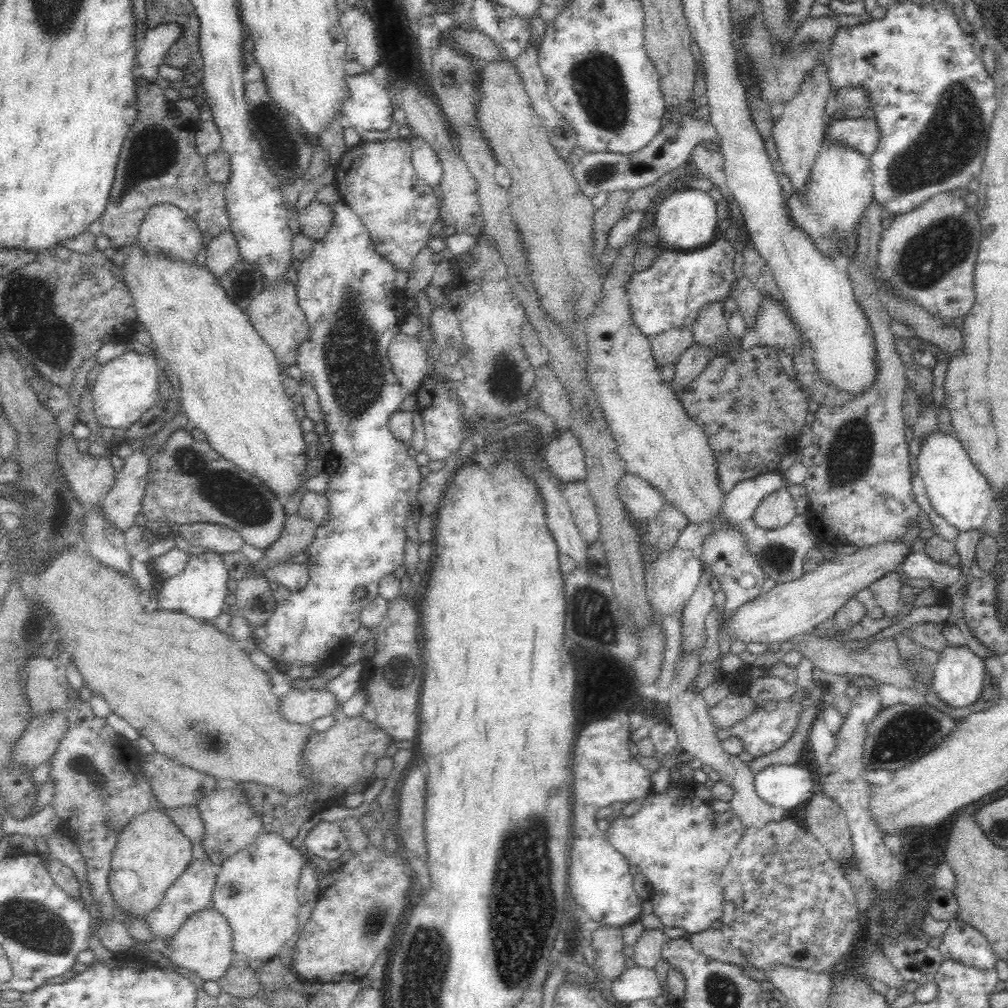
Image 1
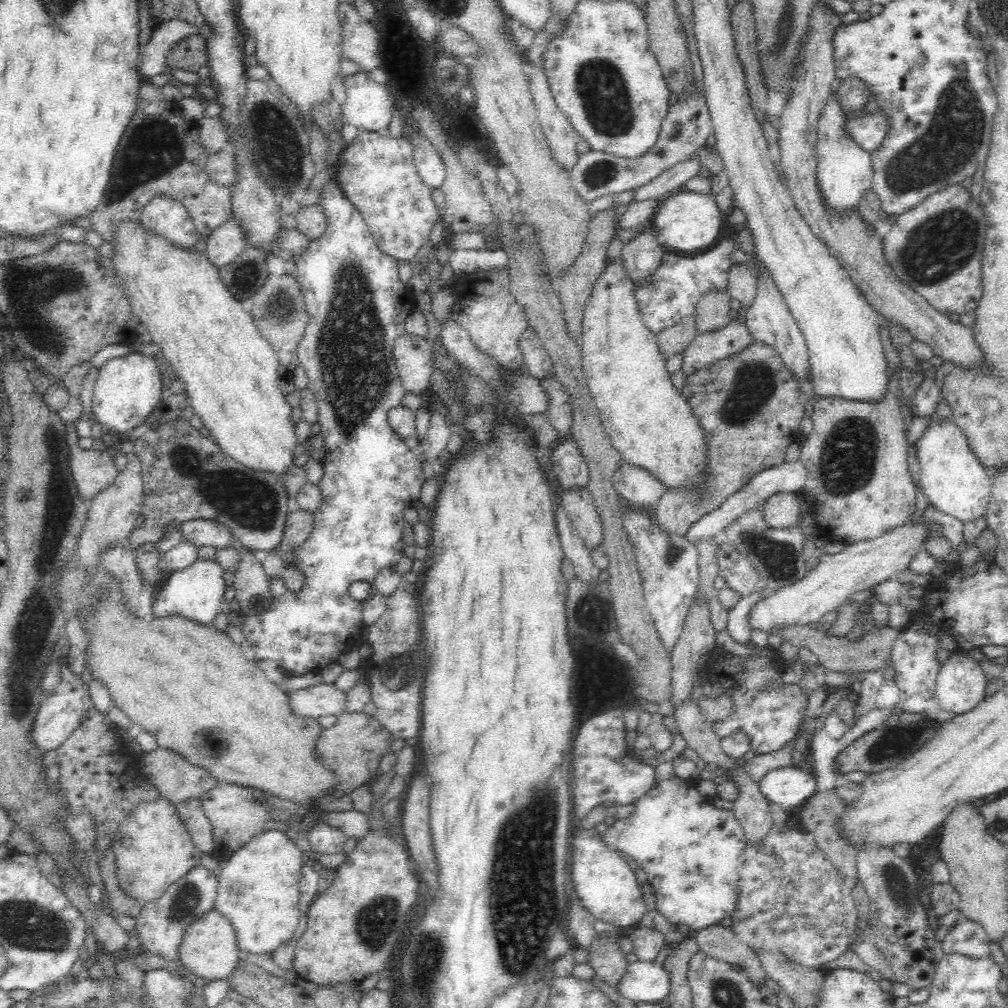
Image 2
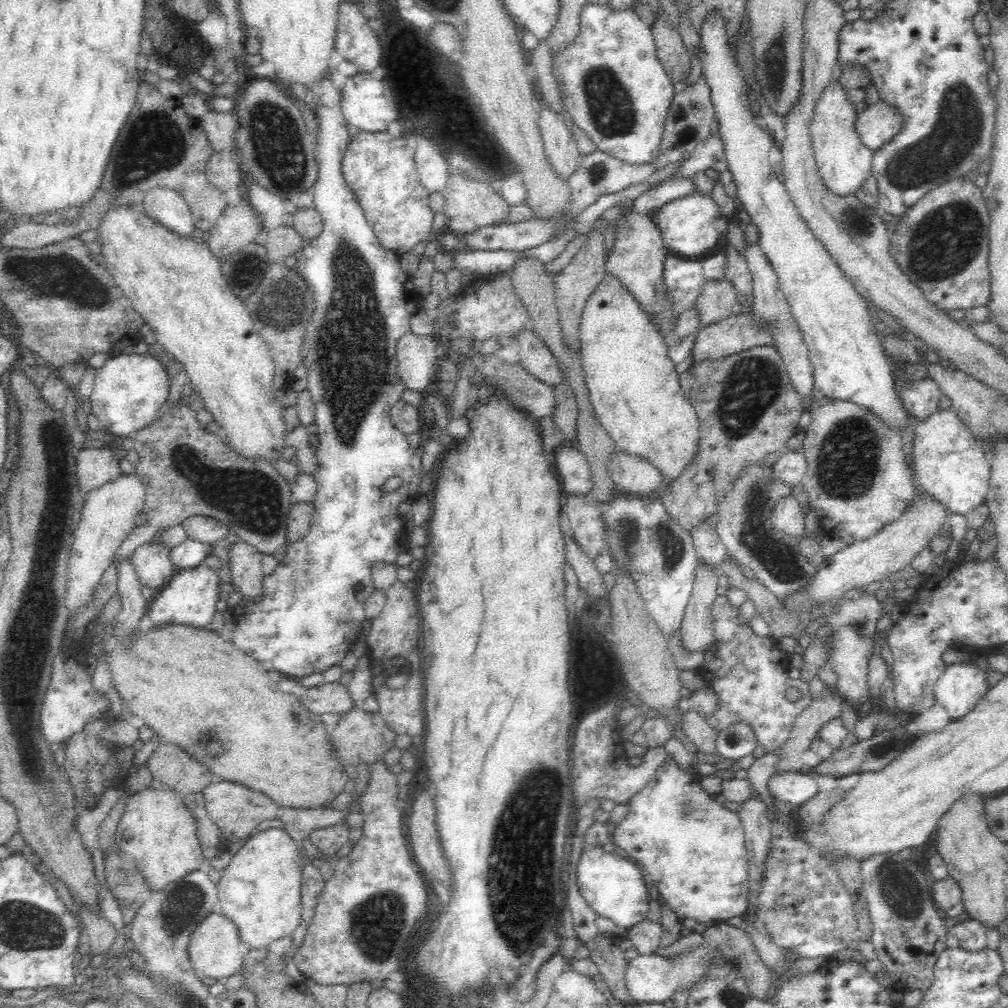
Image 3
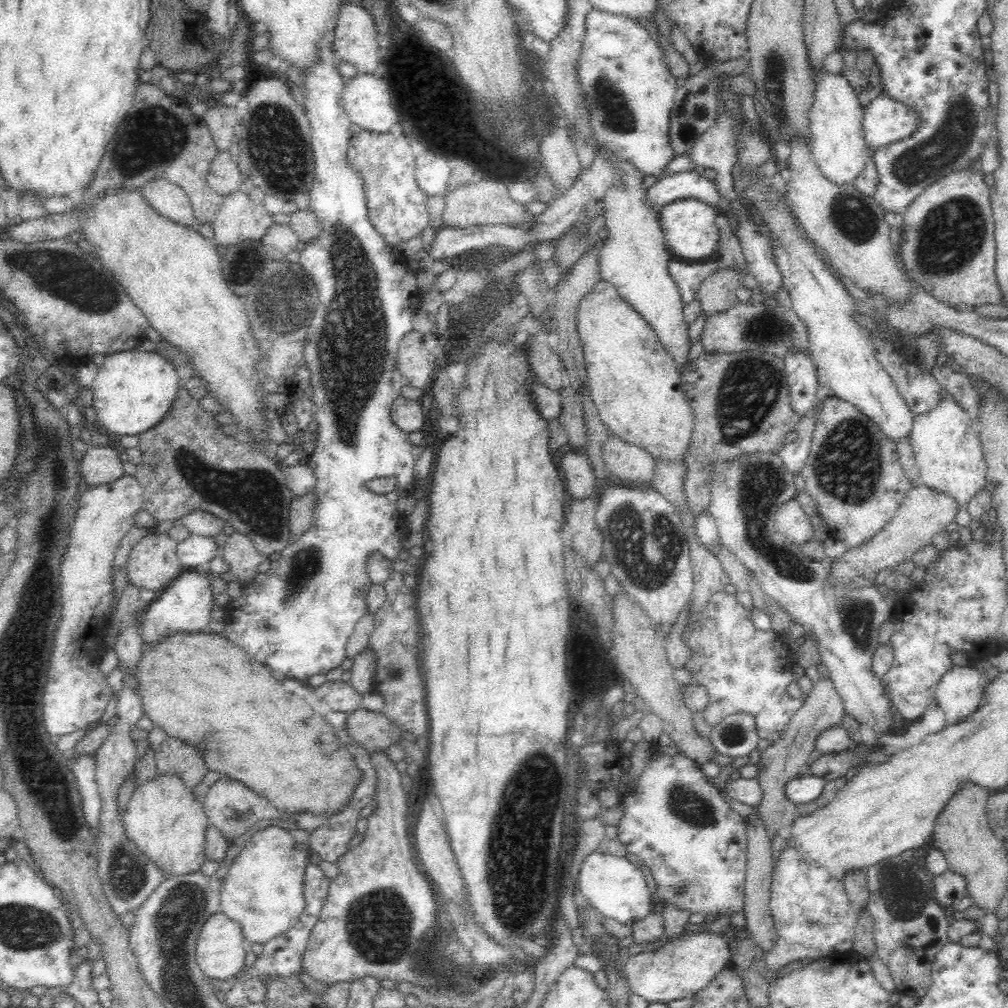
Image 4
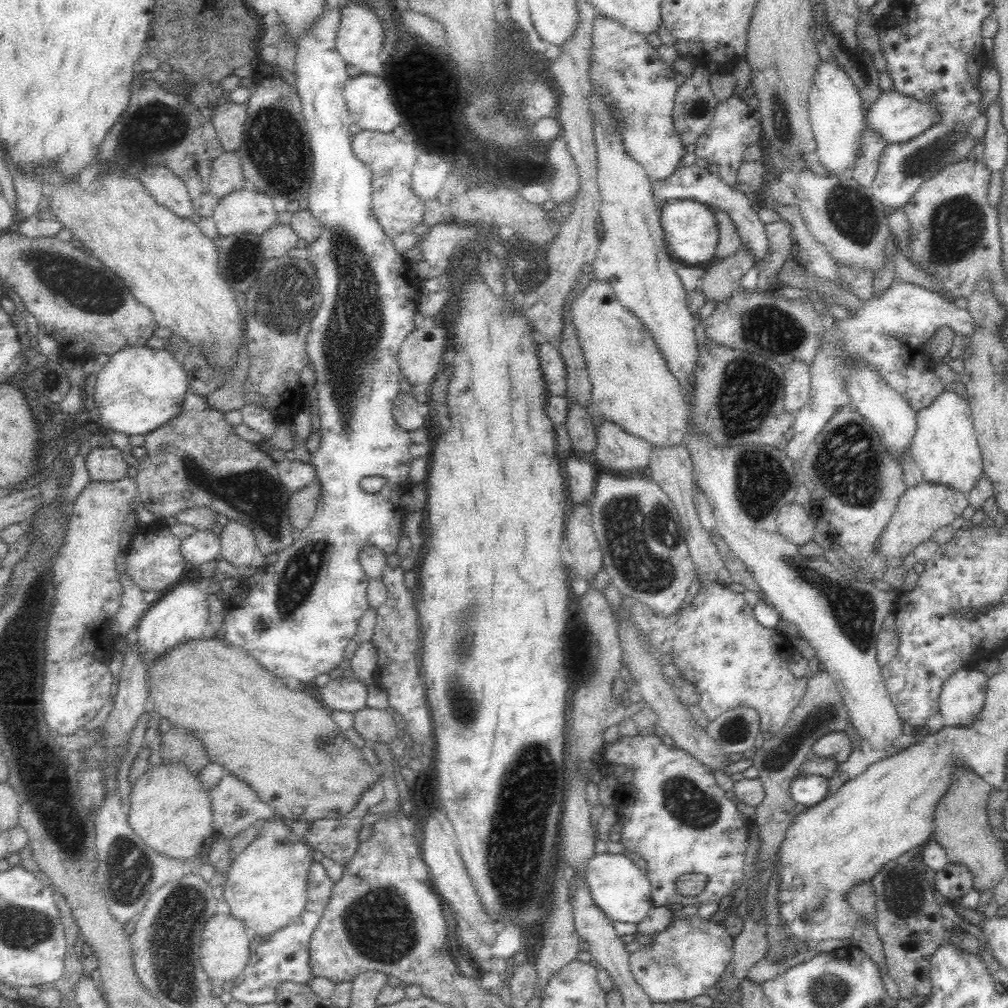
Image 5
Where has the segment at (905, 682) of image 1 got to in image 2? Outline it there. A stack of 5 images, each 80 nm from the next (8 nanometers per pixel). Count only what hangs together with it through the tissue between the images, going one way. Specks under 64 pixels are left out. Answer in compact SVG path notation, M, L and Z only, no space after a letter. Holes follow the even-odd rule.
M800 626L798 628L788 628L780 630L778 635L782 641L798 647L798 649L808 649L818 664L822 664L826 671L848 672L852 674L864 674L870 671L880 671L884 674L884 669L892 667L895 676L895 667L891 660L891 650L898 638L900 630L891 627L882 627L872 631L870 634L856 642L849 642L845 637L836 637L831 634L822 634L814 630L811 626Z

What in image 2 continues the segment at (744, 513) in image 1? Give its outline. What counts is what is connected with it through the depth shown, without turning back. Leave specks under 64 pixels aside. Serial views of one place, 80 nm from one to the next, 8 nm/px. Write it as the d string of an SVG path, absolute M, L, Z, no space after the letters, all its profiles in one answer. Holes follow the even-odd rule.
M798 458L792 462L782 461L779 465L763 470L755 474L742 488L738 488L734 494L730 494L724 502L720 502L718 506L704 514L702 518L698 518L694 524L690 524L690 528L684 532L684 537L694 545L702 539L713 537L715 539L721 538L722 531L736 522L744 513L755 509L760 503L764 502L769 496L778 492L795 493L796 490L801 490L808 478L808 469L806 465Z

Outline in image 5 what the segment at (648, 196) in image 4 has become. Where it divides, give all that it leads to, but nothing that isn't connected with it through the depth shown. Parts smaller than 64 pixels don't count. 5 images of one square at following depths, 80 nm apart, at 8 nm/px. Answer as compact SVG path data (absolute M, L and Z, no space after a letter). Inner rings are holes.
M696 164L678 168L664 180L651 180L652 196L660 200L660 205L666 204L673 200L692 199L703 202L709 206L720 207L722 211L729 214L730 219L735 223L741 244L744 249L754 255L754 266L759 270L759 264L767 261L769 253L769 240L766 237L765 225L758 219L756 210L752 209L750 200L734 187L728 187L726 182L722 181L719 175L712 174L707 168L698 168Z

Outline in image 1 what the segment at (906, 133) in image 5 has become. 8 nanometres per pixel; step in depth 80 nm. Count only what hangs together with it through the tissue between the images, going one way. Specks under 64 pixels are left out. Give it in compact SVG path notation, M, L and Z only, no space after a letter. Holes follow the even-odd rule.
M863 117L834 119L826 126L823 136L824 144L846 146L867 158L876 151L880 138L879 126L875 120Z

